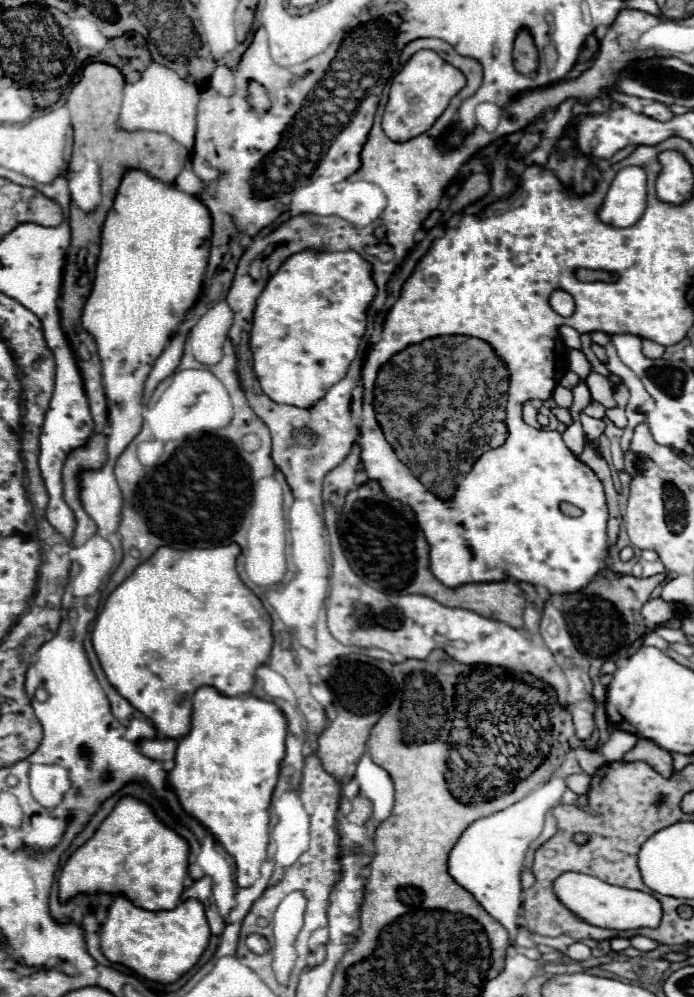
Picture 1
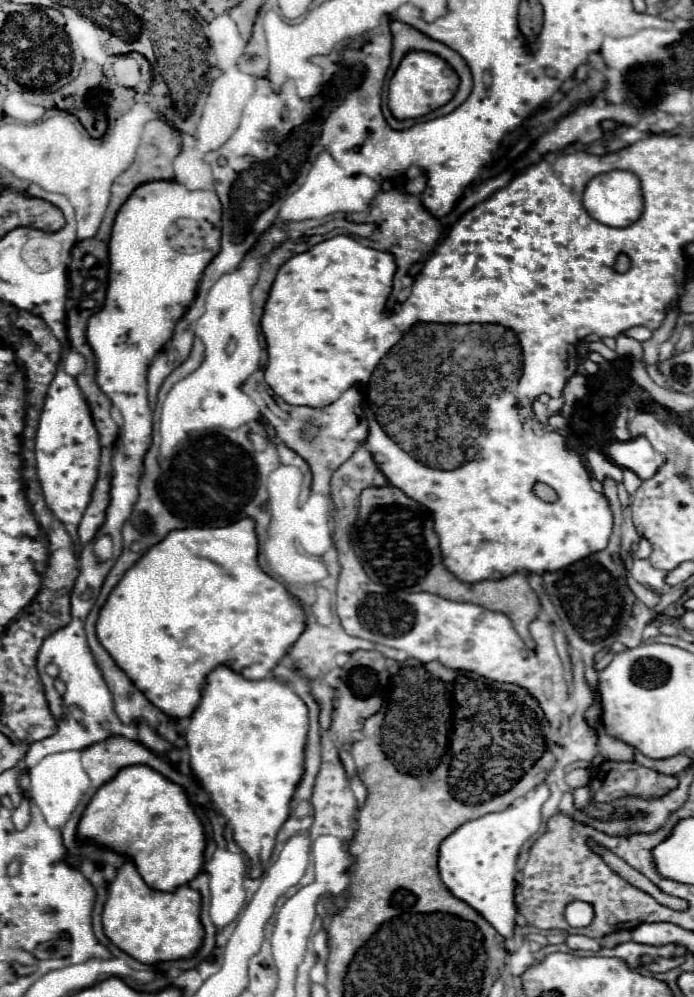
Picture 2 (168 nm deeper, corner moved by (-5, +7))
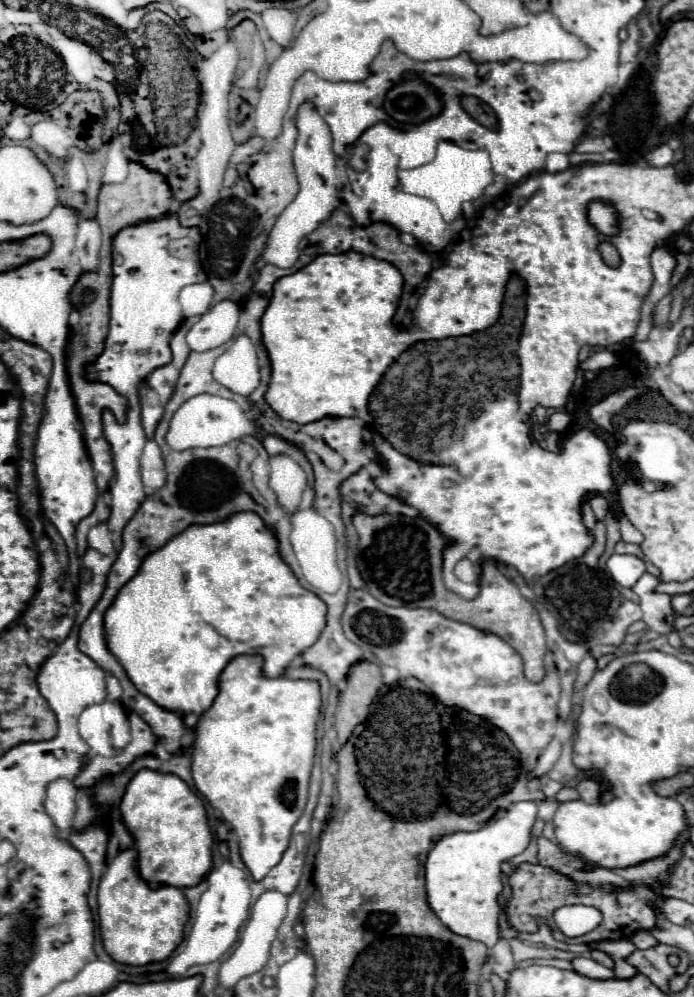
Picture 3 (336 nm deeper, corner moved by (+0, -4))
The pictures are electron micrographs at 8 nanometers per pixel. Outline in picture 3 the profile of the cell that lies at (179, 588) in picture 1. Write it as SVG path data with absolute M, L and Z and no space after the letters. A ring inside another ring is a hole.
M252 511L234 513L232 517L228 517L222 523L192 525L186 531L182 531L180 535L172 537L164 547L160 547L158 551L150 553L144 559L138 575L122 587L116 601L112 603L112 607L104 615L104 629L106 629L108 647L114 653L114 657L122 663L122 667L126 669L132 683L136 683L136 689L144 691L144 695L148 695L154 703L160 703L160 707L168 707L168 711L180 711L184 715L186 713L198 713L200 715L212 705L214 697L218 695L220 673L236 655L242 655L242 653L262 655L264 657L264 675L280 677L296 655L300 655L304 649L308 649L310 645L316 643L316 639L320 637L324 627L326 627L326 603L318 595L314 595L312 591L308 591L300 585L294 571L284 563L284 559L280 555L280 541L276 537L276 531L268 529L266 523L262 521L262 517L252 513Z

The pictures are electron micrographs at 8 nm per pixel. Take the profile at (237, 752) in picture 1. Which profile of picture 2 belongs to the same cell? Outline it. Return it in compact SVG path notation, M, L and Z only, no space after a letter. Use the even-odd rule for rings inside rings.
M217 666L205 680L201 702L185 732L191 772L199 778L219 812L231 824L237 846L249 856L251 878L259 878L263 874L275 848L275 836L289 816L289 800L303 768L303 746L309 726L307 714L303 700L283 680L245 680L227 666Z

